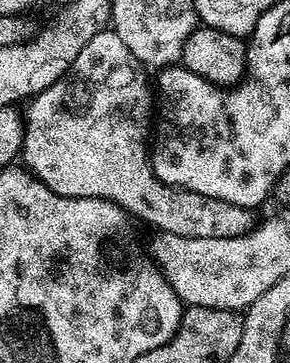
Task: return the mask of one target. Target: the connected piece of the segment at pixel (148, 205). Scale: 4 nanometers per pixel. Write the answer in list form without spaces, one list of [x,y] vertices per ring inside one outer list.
[[[107,27],[101,33],[92,35],[84,51],[76,55],[70,70],[54,85],[54,93],[44,90],[30,101],[34,113],[25,110],[26,134],[22,140],[21,164],[56,195],[99,197],[114,201],[131,218],[139,217],[155,225],[158,233],[172,232],[178,236],[194,237],[242,235],[244,227],[255,224],[255,214],[251,210],[200,195],[196,191],[163,185],[154,174],[148,156],[148,138],[152,133],[152,81],[146,78],[145,72],[147,70],[142,62],[134,58],[128,47],[124,47],[124,39],[120,39],[113,28]]]

